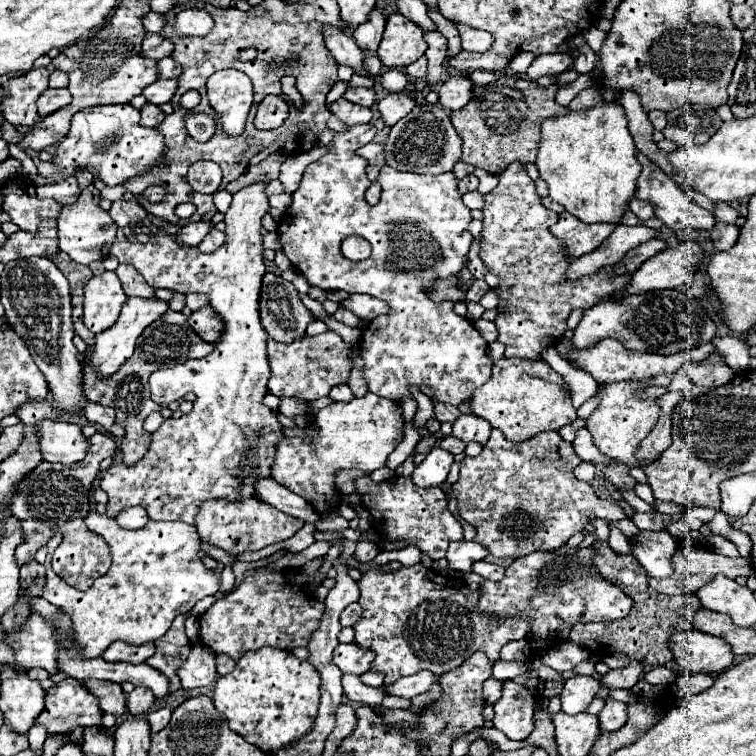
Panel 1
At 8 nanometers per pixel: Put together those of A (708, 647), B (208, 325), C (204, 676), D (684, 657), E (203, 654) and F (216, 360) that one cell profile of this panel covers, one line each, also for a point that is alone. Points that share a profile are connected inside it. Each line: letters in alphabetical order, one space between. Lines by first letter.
A D
B
C E
F

